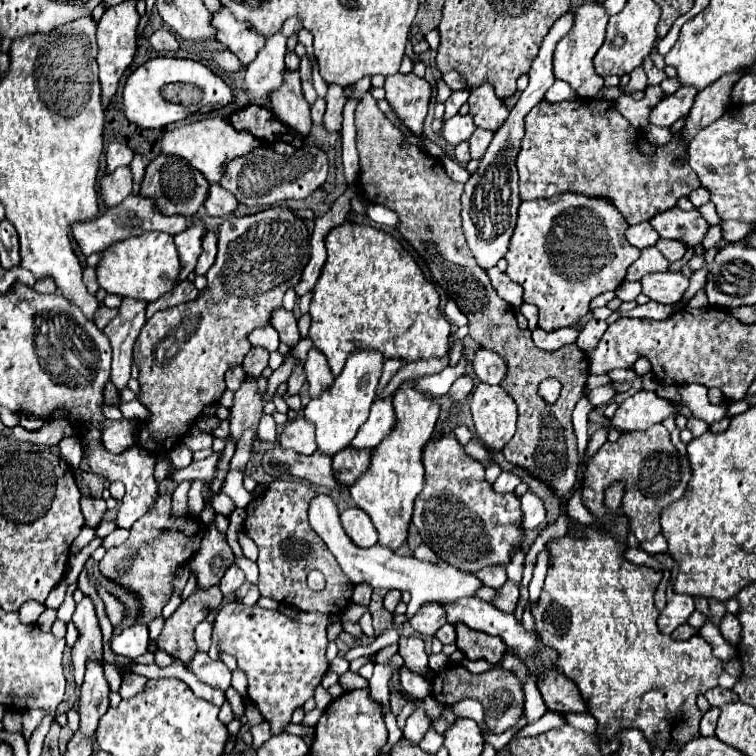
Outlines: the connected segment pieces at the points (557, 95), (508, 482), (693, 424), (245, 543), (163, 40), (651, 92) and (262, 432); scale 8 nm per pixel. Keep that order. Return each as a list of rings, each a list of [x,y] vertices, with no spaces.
[[[555,80],[553,88],[549,90],[549,94],[545,94],[545,100],[551,100],[551,102],[561,102],[561,100],[577,100],[577,92],[567,84],[567,82],[561,82],[561,80]]]
[[[503,472],[495,482],[493,486],[499,490],[499,492],[511,492],[515,490],[515,486],[521,482],[521,478],[515,474],[515,472]]]
[[[689,418],[689,422],[687,422],[687,430],[691,430],[691,434],[695,436],[695,438],[699,438],[699,436],[703,436],[705,432],[709,432],[709,424],[707,422],[703,422],[703,420],[699,420],[699,418]]]
[[[239,530],[239,544],[241,544],[241,548],[243,548],[243,554],[245,554],[249,560],[257,560],[257,546],[255,546],[255,542],[253,542],[243,530]]]
[[[161,28],[161,30],[157,30],[151,38],[149,38],[149,42],[151,42],[151,46],[155,48],[155,50],[159,50],[159,52],[175,52],[177,50],[177,40],[175,40],[175,36],[169,32],[169,30],[165,30],[165,28]]]
[[[649,86],[645,90],[645,98],[641,102],[645,108],[653,108],[653,106],[657,106],[659,100],[663,100],[663,90],[659,86]]]
[[[263,414],[261,422],[259,422],[259,438],[263,442],[275,442],[277,440],[277,432],[275,432],[275,420],[269,414]]]

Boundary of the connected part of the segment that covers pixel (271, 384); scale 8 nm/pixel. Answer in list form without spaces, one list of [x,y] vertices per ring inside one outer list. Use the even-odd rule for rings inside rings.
[[[292,354],[286,359],[284,364],[282,364],[281,367],[279,367],[277,370],[275,370],[272,375],[268,379],[268,386],[267,390],[263,395],[263,401],[271,401],[275,390],[277,389],[277,386],[279,384],[287,382],[292,370],[297,364],[297,359],[293,357]]]

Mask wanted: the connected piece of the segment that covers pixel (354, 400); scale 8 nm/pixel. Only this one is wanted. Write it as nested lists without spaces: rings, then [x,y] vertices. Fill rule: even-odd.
[[[353,352],[341,372],[341,376],[335,378],[333,388],[325,390],[319,398],[311,400],[303,414],[309,422],[317,426],[317,446],[319,452],[327,456],[335,456],[339,450],[347,448],[351,440],[355,438],[357,430],[363,426],[363,422],[369,416],[369,408],[375,400],[375,388],[381,378],[383,368],[383,356],[379,352]]]

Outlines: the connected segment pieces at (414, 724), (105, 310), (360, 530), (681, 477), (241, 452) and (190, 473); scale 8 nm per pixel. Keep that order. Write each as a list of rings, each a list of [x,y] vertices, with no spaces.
[[[415,700],[415,702],[419,704],[419,708],[407,718],[407,726],[405,726],[405,736],[411,744],[419,744],[423,734],[427,732],[427,726],[431,724],[423,712],[423,702],[419,702],[419,700]]]
[[[101,306],[101,312],[97,316],[97,328],[101,328],[101,322],[103,322],[103,328],[117,316],[119,313],[118,308],[108,308],[107,306]]]
[[[347,508],[341,514],[341,522],[343,522],[345,532],[357,546],[369,548],[369,546],[377,544],[377,530],[375,530],[369,514],[363,512],[361,508]]]
[[[655,424],[647,430],[623,432],[621,438],[613,442],[605,442],[597,454],[589,460],[587,470],[583,474],[583,504],[591,514],[603,516],[603,492],[605,488],[621,480],[625,482],[625,514],[631,516],[631,528],[639,542],[649,542],[661,532],[661,510],[671,506],[675,500],[681,500],[689,490],[691,466],[689,460],[677,452],[671,444],[671,436],[663,424]]]
[[[245,432],[243,442],[237,444],[237,450],[235,450],[235,454],[233,454],[231,462],[229,462],[229,470],[241,470],[241,472],[245,474],[247,462],[249,462],[249,458],[251,458],[251,452],[249,452],[249,446],[251,446],[249,442],[251,442],[251,438],[253,438],[253,432]]]
[[[213,452],[209,458],[199,460],[199,462],[191,462],[187,468],[181,468],[177,472],[177,476],[171,476],[175,482],[183,482],[183,480],[205,480],[205,482],[213,482],[215,480],[215,472],[217,466],[221,462],[221,452]]]

